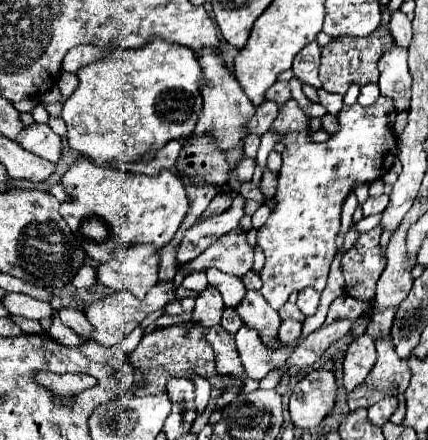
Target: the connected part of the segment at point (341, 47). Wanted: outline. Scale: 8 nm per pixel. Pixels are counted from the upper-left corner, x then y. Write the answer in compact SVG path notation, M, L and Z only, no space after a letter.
M379 26L373 34L365 36L365 38L351 38L351 36L341 36L341 38L333 38L325 48L323 48L323 58L321 58L321 82L323 88L327 92L335 92L345 96L347 88L351 84L357 84L359 88L365 84L377 84L379 80L379 68L377 62L379 58L385 54L385 50L389 50L395 44L395 38L391 36L389 26Z

